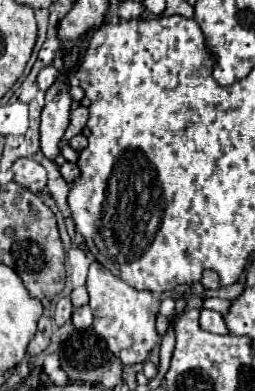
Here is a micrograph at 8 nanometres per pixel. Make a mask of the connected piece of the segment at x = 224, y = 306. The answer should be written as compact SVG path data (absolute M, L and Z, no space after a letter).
M206 299L204 301L204 307L206 309L212 309L212 311L220 311L220 313L226 313L230 311L234 299Z

